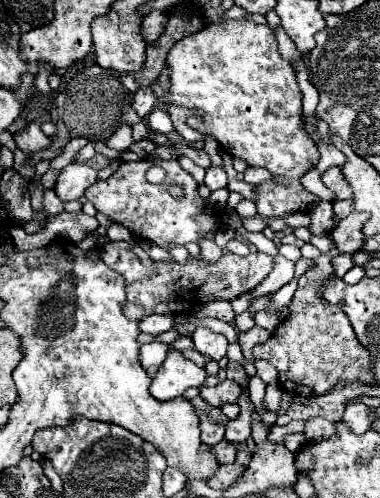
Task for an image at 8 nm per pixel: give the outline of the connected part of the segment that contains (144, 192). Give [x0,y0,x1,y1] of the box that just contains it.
[87,158,223,250]

